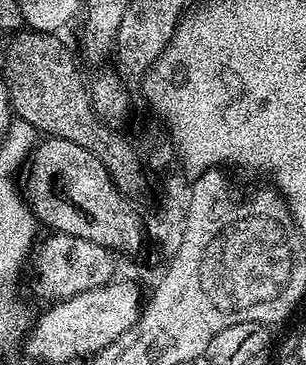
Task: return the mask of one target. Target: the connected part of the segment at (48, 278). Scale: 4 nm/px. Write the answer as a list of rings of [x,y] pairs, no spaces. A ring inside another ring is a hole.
[[[54,233],[46,242],[39,244],[32,253],[32,265],[30,285],[46,300],[46,303],[66,301],[72,295],[80,295],[84,291],[92,291],[96,287],[108,284],[112,279],[112,267],[105,261],[105,254],[101,249],[95,248],[88,239],[83,237],[69,237],[67,233]]]

